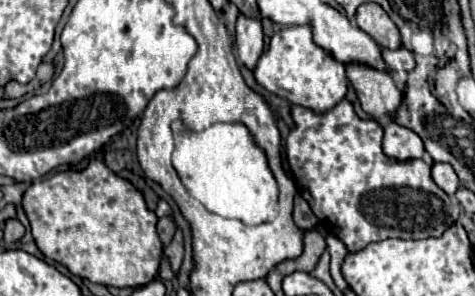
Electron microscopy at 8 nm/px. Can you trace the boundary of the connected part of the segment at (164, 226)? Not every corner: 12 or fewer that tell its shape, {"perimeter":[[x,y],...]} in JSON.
{"perimeter":[[169,217],[159,219],[157,233],[167,247],[173,239],[175,223]]}

